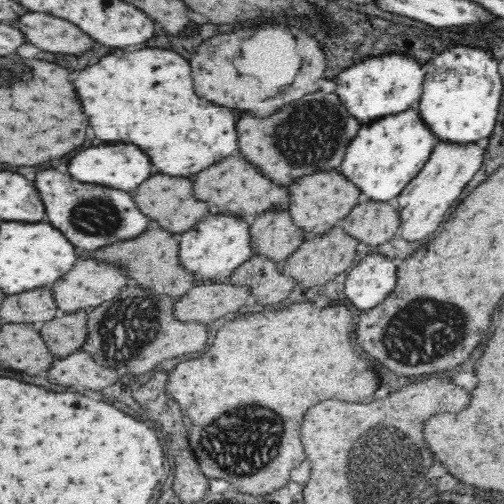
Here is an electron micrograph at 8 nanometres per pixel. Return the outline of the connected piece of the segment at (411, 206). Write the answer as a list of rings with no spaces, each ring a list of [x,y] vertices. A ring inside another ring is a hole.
[[[442,142],[434,148],[434,152],[428,157],[418,176],[410,180],[393,201],[399,216],[400,236],[406,242],[420,242],[428,238],[432,232],[436,232],[450,204],[460,196],[460,190],[480,168],[482,152],[484,148],[478,148],[477,144],[460,146],[460,144]]]

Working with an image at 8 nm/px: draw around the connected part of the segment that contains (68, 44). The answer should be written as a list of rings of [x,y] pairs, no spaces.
[[[32,12],[24,16],[18,28],[24,28],[24,32],[28,32],[29,42],[48,52],[78,56],[98,46],[98,42],[90,34],[82,32],[82,28],[72,24],[70,20],[40,12]]]

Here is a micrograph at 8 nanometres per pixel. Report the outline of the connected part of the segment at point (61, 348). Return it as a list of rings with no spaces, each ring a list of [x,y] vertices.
[[[76,312],[64,318],[54,318],[40,328],[40,334],[54,358],[68,356],[86,342],[84,320],[86,312]]]

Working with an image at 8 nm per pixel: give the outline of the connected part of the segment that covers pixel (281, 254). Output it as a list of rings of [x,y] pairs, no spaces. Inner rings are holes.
[[[268,212],[258,216],[250,226],[252,254],[280,262],[291,255],[306,239],[306,234],[292,224],[288,212]]]

